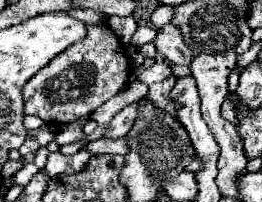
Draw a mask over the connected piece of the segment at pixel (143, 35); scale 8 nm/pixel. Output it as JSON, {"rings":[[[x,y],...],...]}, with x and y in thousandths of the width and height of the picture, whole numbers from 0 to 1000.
{"rings":[[[557,124],[531,129],[500,188],[500,213],[508,228],[531,243],[550,218],[584,203],[595,168],[599,158],[576,134],[565,134]]]}

